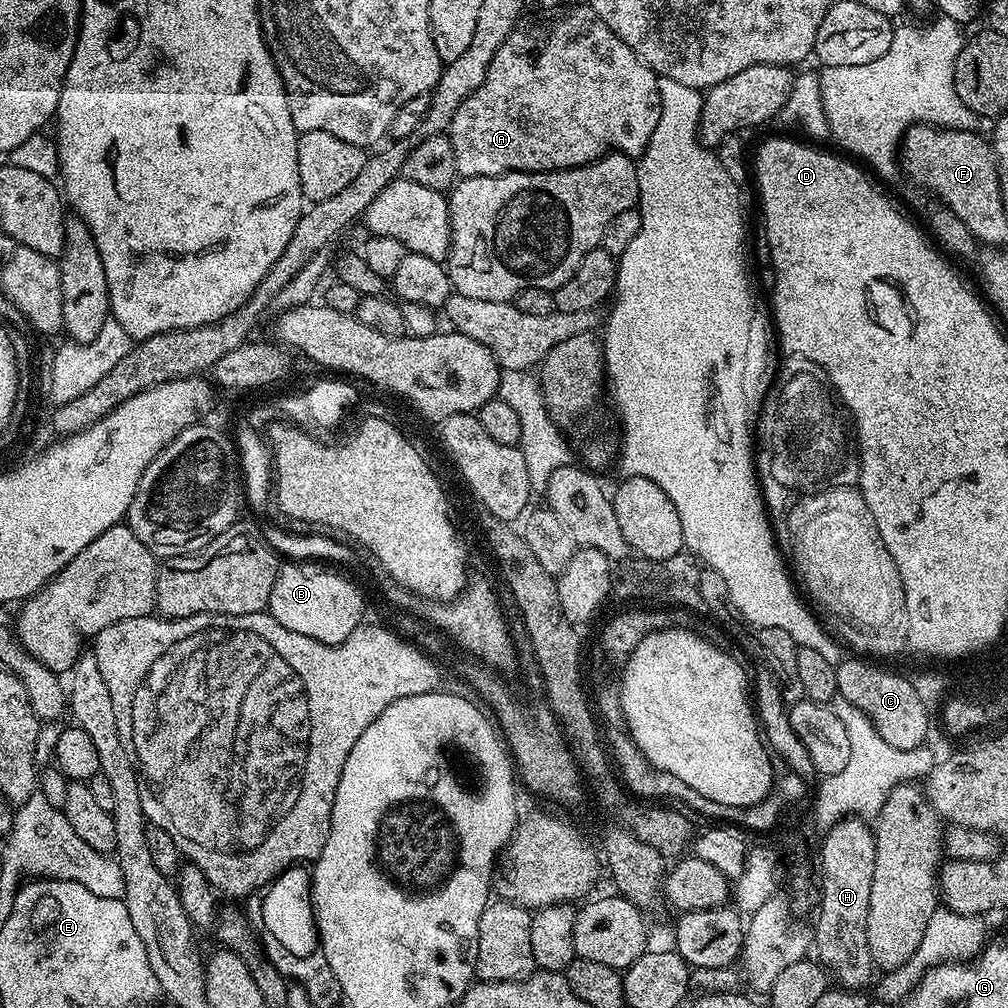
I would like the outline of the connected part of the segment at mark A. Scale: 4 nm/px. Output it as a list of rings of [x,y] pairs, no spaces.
[[[580,2],[569,8],[552,8],[549,12],[540,12],[537,16],[530,17],[529,20],[524,18],[519,21],[498,47],[485,80],[464,100],[462,114],[452,121],[450,139],[454,146],[456,171],[461,177],[504,176],[507,172],[556,172],[559,168],[577,168],[583,164],[591,164],[593,160],[607,156],[609,152],[623,152],[633,158],[643,157],[654,134],[654,126],[658,126],[659,117],[660,80],[656,73],[638,58],[638,54],[634,54],[634,50],[630,50],[630,46],[626,46],[626,42],[622,42],[622,38],[618,38],[618,34],[614,34],[614,30],[610,30],[610,26],[606,26],[606,22],[602,22],[602,18],[598,18],[598,14],[594,14],[587,3]]]

